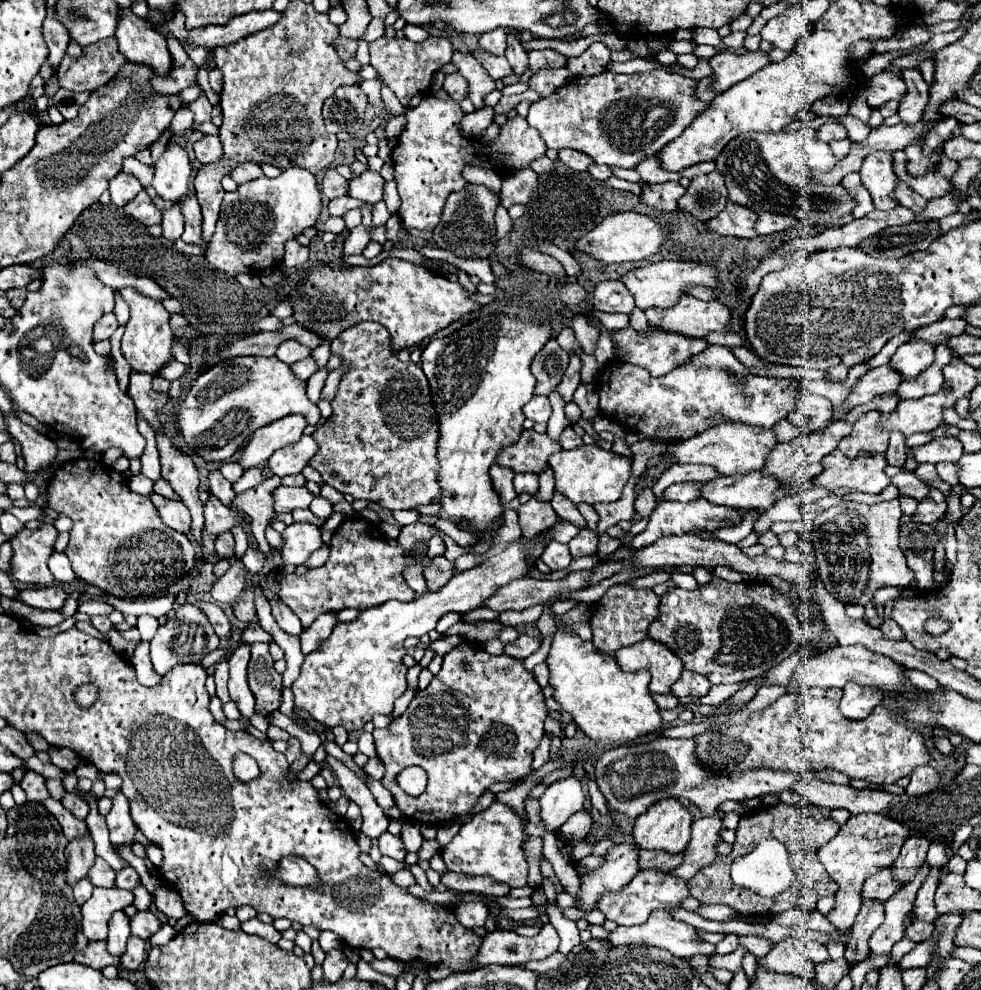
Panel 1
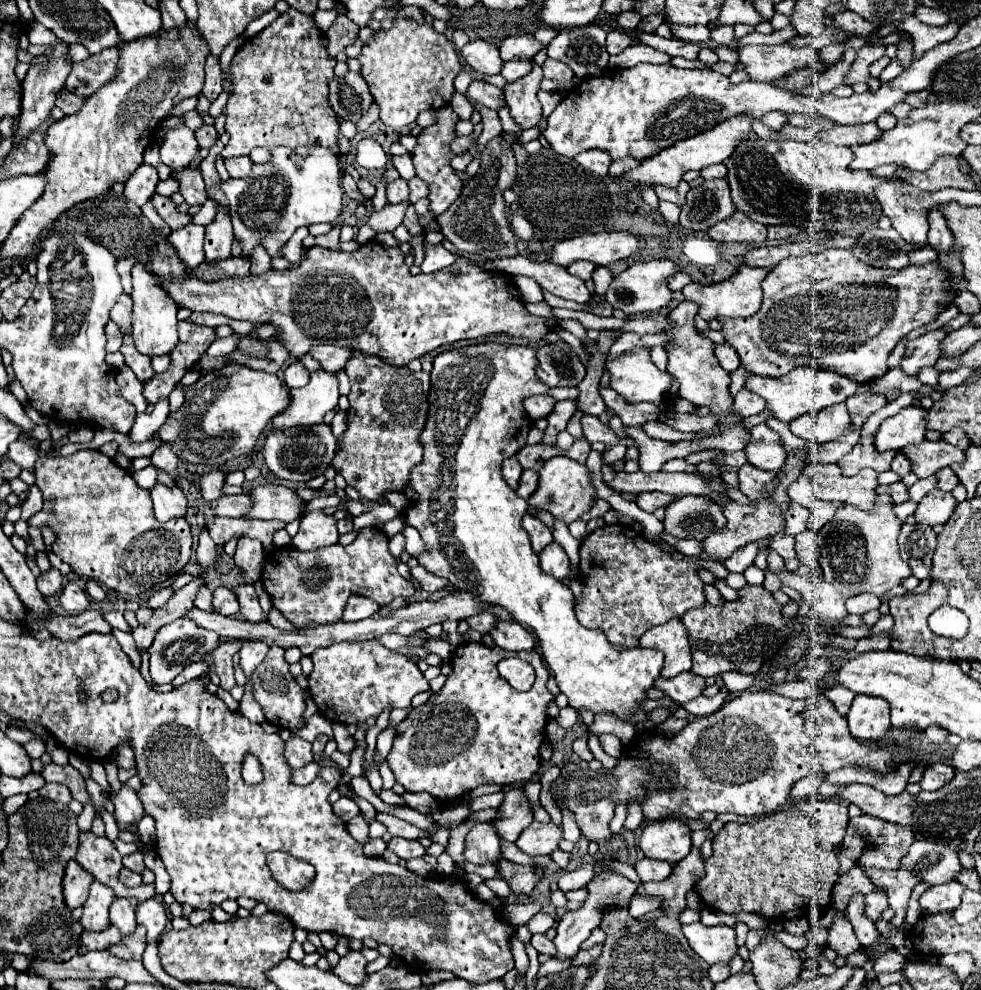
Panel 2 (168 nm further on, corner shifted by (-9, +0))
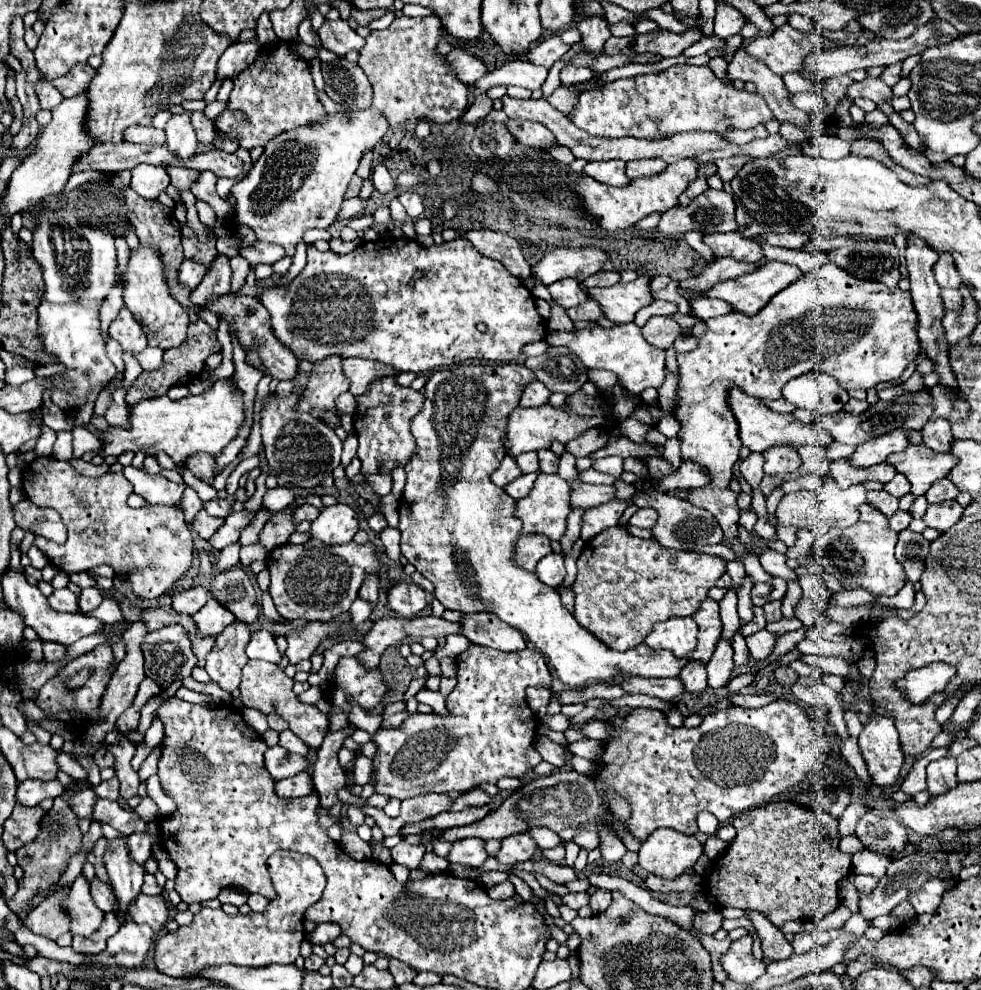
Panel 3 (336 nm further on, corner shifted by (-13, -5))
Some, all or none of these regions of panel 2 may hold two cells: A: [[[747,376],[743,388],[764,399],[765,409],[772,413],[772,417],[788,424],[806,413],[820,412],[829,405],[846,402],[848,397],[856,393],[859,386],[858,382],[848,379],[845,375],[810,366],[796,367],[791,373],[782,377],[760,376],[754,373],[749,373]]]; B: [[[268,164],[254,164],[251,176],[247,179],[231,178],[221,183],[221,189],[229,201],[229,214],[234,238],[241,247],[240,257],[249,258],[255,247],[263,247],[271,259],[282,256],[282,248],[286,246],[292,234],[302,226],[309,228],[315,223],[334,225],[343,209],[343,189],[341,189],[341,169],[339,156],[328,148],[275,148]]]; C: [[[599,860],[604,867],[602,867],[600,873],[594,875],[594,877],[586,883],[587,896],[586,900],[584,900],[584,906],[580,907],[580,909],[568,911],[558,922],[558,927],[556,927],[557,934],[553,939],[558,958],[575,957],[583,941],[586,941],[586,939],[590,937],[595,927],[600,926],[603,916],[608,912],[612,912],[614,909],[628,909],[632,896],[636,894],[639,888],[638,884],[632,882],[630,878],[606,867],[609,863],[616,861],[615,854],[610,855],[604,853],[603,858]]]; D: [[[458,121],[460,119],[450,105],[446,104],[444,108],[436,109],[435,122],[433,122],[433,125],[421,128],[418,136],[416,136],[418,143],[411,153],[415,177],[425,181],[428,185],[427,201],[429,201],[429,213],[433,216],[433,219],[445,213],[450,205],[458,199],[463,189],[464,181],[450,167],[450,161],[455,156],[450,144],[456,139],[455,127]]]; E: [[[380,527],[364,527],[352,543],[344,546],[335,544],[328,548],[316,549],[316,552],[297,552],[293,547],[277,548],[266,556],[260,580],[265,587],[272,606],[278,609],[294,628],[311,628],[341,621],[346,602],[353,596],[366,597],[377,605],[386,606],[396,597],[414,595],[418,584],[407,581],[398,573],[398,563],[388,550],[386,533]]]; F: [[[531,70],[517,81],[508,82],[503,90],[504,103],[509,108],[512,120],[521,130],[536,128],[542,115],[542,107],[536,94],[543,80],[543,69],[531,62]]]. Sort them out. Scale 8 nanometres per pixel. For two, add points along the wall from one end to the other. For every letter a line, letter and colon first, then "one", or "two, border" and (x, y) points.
A: one
B: one
C: one
D: one
E: one
F: one

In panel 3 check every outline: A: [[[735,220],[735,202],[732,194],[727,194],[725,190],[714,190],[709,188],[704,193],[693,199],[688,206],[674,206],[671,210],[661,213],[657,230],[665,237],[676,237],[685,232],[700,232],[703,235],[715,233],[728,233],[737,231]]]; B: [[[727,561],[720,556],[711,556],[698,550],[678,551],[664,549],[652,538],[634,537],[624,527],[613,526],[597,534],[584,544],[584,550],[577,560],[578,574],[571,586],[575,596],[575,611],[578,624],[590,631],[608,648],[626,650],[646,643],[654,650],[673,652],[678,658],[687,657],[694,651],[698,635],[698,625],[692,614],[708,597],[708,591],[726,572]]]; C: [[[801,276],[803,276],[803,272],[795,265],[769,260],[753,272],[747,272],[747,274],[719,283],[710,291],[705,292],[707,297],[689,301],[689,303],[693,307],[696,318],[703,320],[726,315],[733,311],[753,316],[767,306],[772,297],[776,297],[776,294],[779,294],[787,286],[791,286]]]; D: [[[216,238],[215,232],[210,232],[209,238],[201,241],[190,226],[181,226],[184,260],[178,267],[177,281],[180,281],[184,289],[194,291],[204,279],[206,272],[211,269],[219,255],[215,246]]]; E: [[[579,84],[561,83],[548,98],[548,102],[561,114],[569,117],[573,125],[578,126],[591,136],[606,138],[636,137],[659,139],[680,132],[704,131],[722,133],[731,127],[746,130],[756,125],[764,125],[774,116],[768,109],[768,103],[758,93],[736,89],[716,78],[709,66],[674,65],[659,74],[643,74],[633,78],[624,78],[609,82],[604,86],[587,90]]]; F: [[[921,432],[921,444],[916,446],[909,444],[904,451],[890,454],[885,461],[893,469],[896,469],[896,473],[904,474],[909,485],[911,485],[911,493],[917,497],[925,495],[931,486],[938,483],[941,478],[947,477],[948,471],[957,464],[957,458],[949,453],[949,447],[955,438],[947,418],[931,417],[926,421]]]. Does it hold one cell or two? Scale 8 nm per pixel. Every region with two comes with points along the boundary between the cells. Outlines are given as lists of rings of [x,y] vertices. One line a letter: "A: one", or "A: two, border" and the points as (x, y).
A: one
B: two, border (690, 617), (675, 616), (658, 621), (645, 636), (644, 642)
C: two, border (707, 297), (724, 299), (731, 304), (734, 310)
D: two, border (184, 260), (197, 261), (207, 270)
E: two, border (588, 90), (579, 97), (577, 105), (569, 117)
F: two, border (921, 444), (923, 443), (929, 449), (935, 451), (948, 452)

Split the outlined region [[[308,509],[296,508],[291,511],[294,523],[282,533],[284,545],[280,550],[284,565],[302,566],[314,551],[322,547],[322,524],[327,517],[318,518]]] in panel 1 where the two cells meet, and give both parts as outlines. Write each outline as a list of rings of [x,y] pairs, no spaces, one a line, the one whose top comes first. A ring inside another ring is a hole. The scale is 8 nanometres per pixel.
[[[296,508],[293,511],[291,511],[291,515],[295,523],[302,523],[308,521],[322,529],[322,524],[327,520],[327,517],[318,518],[313,514],[314,513],[312,513],[309,508],[308,509]]]
[[[308,521],[292,523],[282,533],[284,545],[280,550],[284,565],[302,566],[314,551],[322,547],[321,528]]]

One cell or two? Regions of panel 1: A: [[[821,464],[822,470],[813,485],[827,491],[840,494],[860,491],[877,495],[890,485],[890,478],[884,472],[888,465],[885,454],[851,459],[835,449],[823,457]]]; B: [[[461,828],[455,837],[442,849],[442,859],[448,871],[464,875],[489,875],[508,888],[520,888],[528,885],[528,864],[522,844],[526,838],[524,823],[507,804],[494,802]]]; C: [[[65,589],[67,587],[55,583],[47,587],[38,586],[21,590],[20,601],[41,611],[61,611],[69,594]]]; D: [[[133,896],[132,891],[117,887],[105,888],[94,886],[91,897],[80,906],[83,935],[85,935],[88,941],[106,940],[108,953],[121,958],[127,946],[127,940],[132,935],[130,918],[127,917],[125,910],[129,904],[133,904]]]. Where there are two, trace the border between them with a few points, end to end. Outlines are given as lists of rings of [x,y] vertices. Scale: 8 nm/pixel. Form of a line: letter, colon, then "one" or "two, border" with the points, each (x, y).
A: one
B: one
C: one
D: two, border (124, 911), (118, 909), (110, 917), (107, 922), (106, 940)

